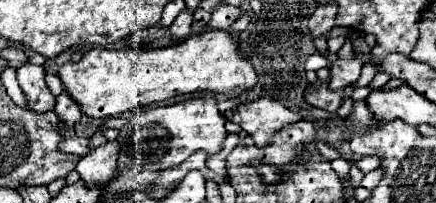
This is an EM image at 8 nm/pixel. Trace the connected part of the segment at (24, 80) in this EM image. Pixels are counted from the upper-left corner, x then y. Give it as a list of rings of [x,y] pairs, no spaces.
[[[26,62],[18,70],[18,84],[26,96],[26,108],[34,112],[50,112],[54,110],[56,98],[48,90],[44,82],[44,66],[36,66]]]

